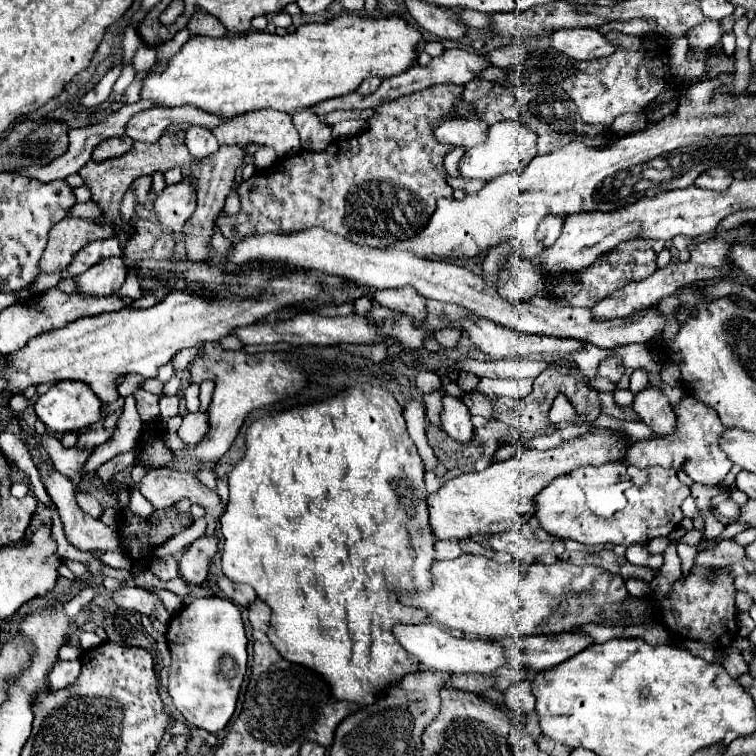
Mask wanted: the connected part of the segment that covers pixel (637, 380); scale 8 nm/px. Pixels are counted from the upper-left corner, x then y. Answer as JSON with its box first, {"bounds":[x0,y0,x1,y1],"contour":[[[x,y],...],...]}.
{"bounds":[631,369,647,393],"contour":[[[635,369],[633,375],[631,375],[631,391],[633,393],[639,393],[643,389],[643,385],[647,385],[647,373],[645,369]]]}

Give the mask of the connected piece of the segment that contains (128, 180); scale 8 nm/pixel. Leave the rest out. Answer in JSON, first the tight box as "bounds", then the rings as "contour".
{"bounds":[79,133,195,231],"contour":[[[165,133],[157,143],[135,143],[131,147],[129,153],[121,155],[121,157],[113,157],[101,163],[89,161],[83,169],[79,169],[79,175],[85,179],[85,183],[89,185],[91,193],[93,193],[93,201],[101,203],[105,213],[97,219],[101,223],[111,223],[111,225],[121,225],[125,231],[131,231],[129,227],[125,227],[119,221],[119,203],[125,195],[125,191],[131,187],[131,183],[141,177],[141,175],[151,175],[155,171],[165,173],[171,167],[189,167],[195,161],[195,157],[191,157],[191,153],[187,151],[185,143],[175,135],[175,133]]]}

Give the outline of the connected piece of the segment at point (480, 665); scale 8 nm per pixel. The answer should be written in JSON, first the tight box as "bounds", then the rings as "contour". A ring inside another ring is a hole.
{"bounds":[395,623,507,675],"contour":[[[423,623],[423,625],[397,625],[395,627],[395,637],[399,643],[413,653],[423,669],[431,671],[447,671],[447,673],[481,673],[481,675],[491,675],[495,669],[507,665],[505,661],[505,651],[497,641],[483,641],[483,639],[455,639],[447,635],[441,627],[433,623]]]}

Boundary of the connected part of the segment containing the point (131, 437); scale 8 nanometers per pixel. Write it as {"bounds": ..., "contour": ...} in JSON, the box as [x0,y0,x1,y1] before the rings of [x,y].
{"bounds":[85,395,141,473],"contour":[[[127,395],[125,397],[125,407],[123,407],[123,415],[117,423],[117,431],[115,435],[95,447],[93,455],[89,457],[89,461],[85,463],[85,473],[87,471],[95,471],[97,467],[101,467],[103,463],[107,463],[111,457],[115,457],[117,453],[125,453],[125,451],[131,451],[135,445],[137,445],[137,439],[139,439],[139,431],[141,431],[141,417],[137,413],[137,407],[135,407],[135,397],[133,395]]]}

